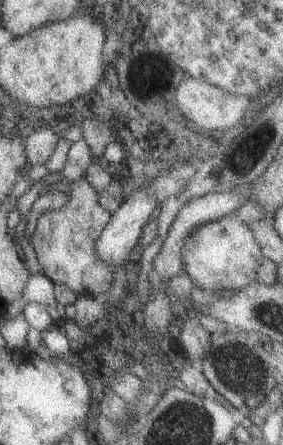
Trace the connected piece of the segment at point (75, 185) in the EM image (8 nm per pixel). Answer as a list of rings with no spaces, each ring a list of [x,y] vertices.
[[[55,176],[55,179],[57,180],[57,184],[59,185],[58,189],[61,189],[64,193],[66,193],[68,202],[66,206],[63,206],[59,210],[54,210],[49,208],[48,210],[43,211],[43,213],[41,213],[40,216],[37,218],[32,236],[30,238],[30,245],[35,252],[37,262],[41,267],[41,270],[43,270],[43,275],[45,275],[53,283],[65,284],[67,288],[70,288],[71,290],[73,290],[74,294],[77,297],[79,297],[80,295],[91,297],[92,294],[101,294],[101,292],[105,293],[106,290],[110,287],[110,282],[112,281],[113,269],[110,269],[108,266],[105,266],[96,257],[96,254],[94,253],[94,242],[96,241],[96,238],[99,236],[101,229],[103,229],[104,226],[107,224],[107,221],[109,220],[110,215],[107,211],[99,207],[99,205],[97,204],[97,192],[93,189],[93,187],[90,187],[87,184],[87,182],[84,179],[84,176],[81,177],[79,180],[73,181],[72,183],[70,181],[63,181],[58,176]]]

